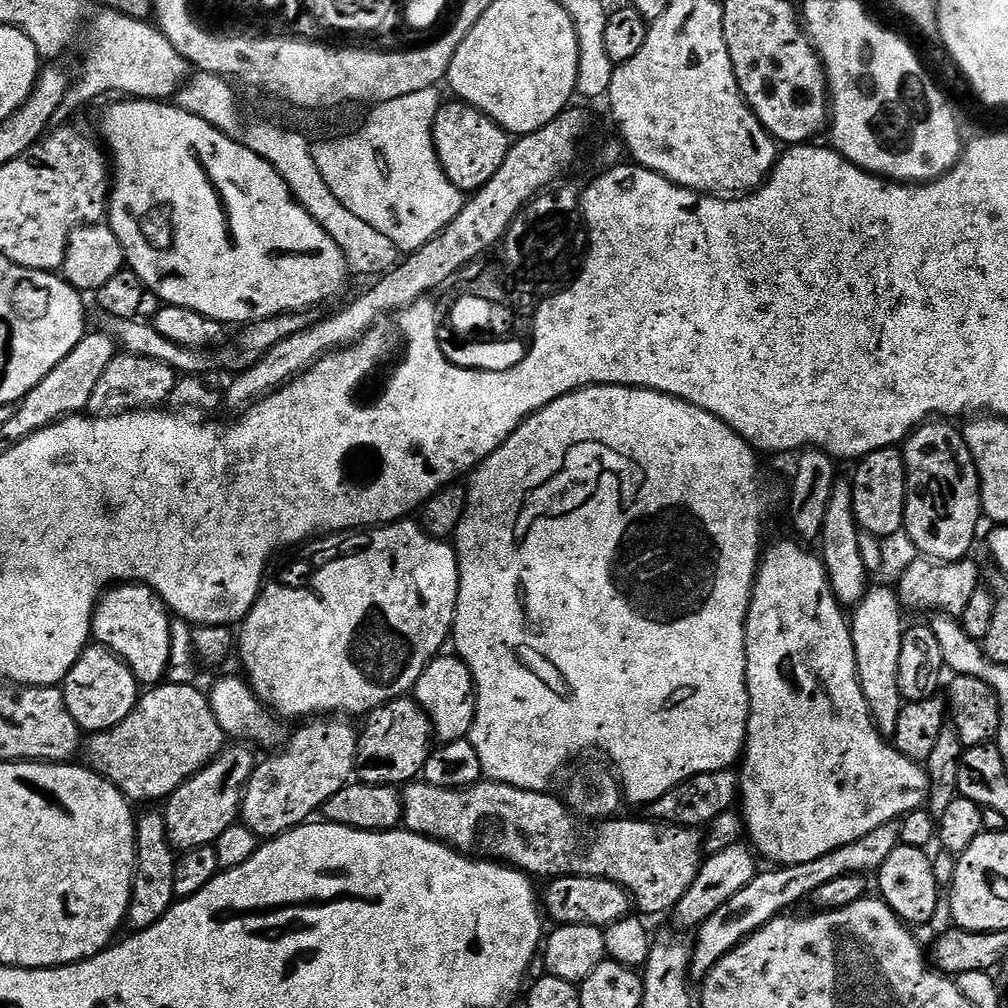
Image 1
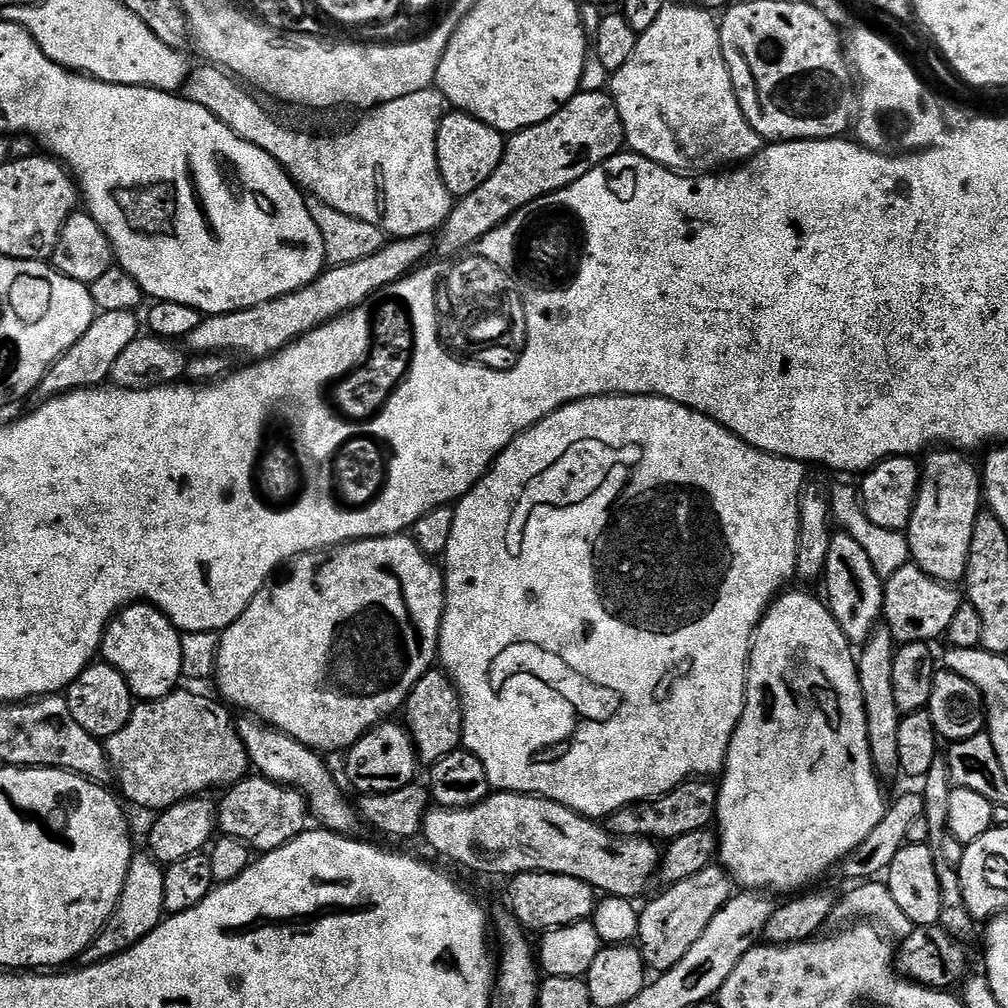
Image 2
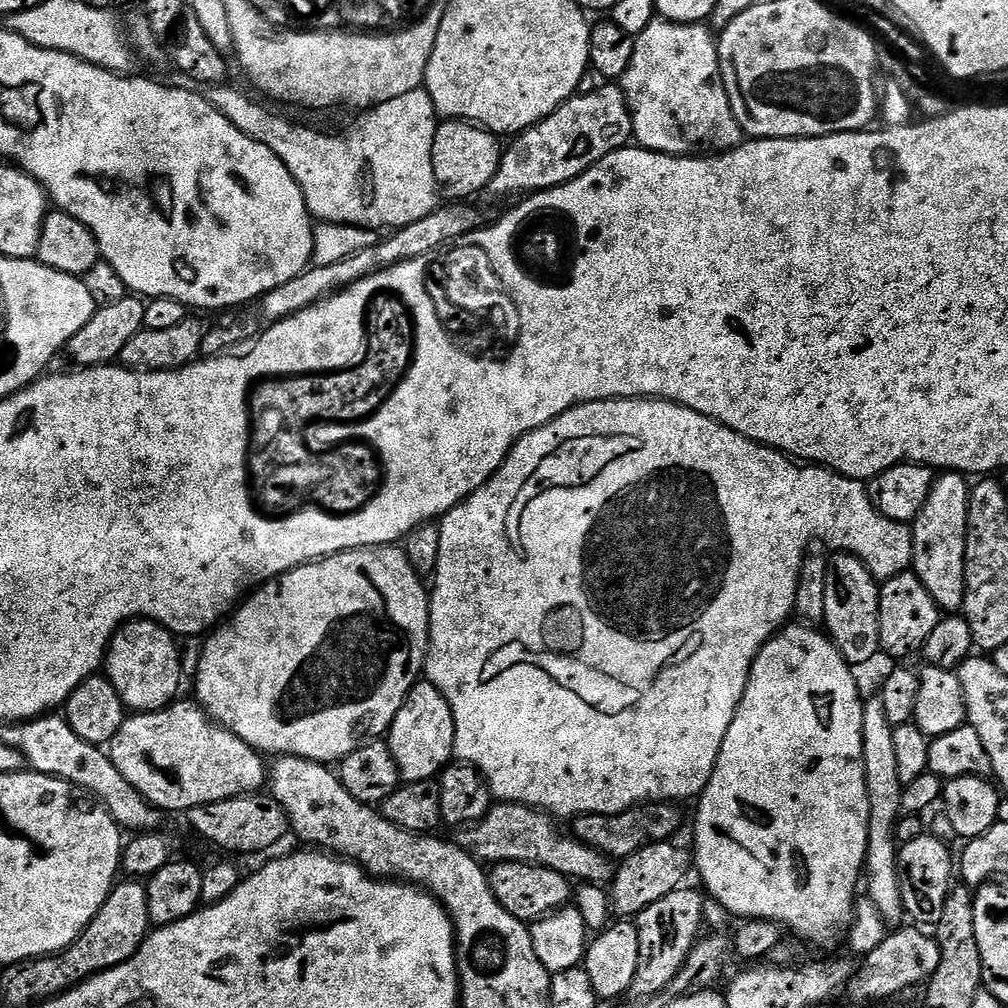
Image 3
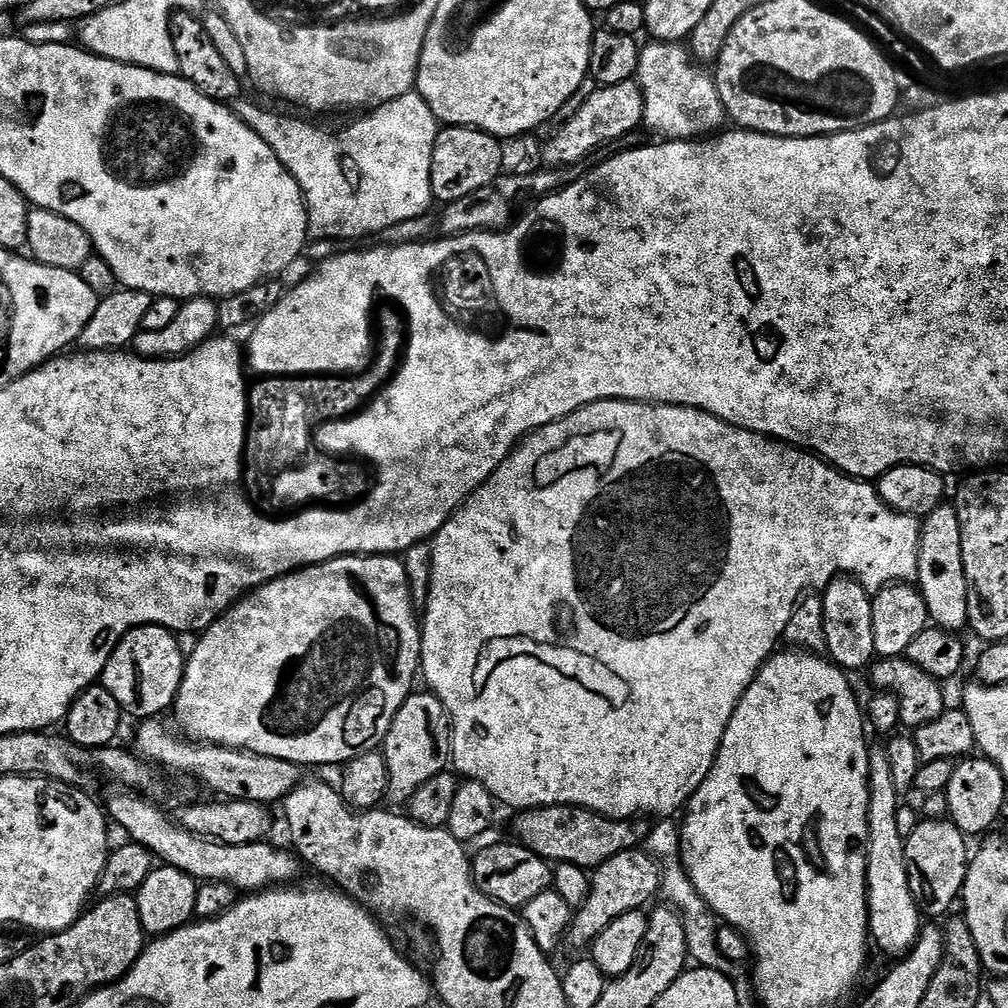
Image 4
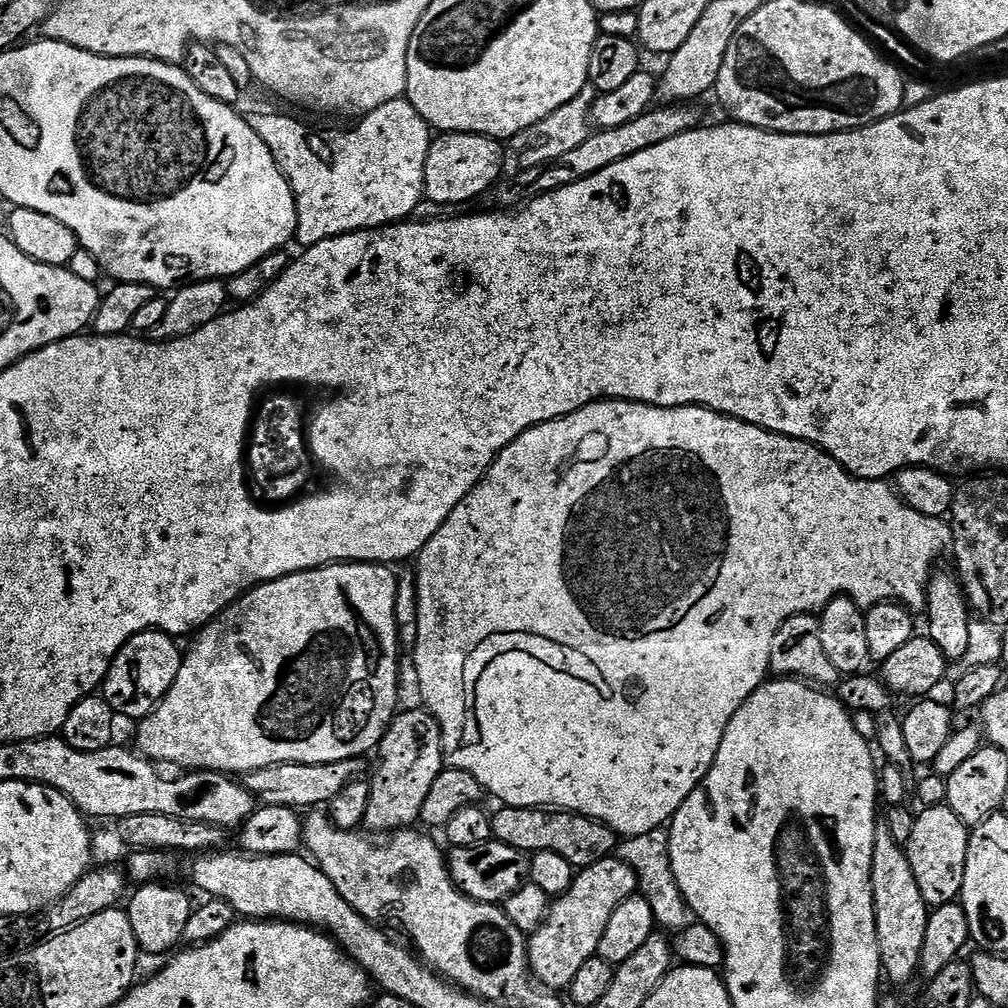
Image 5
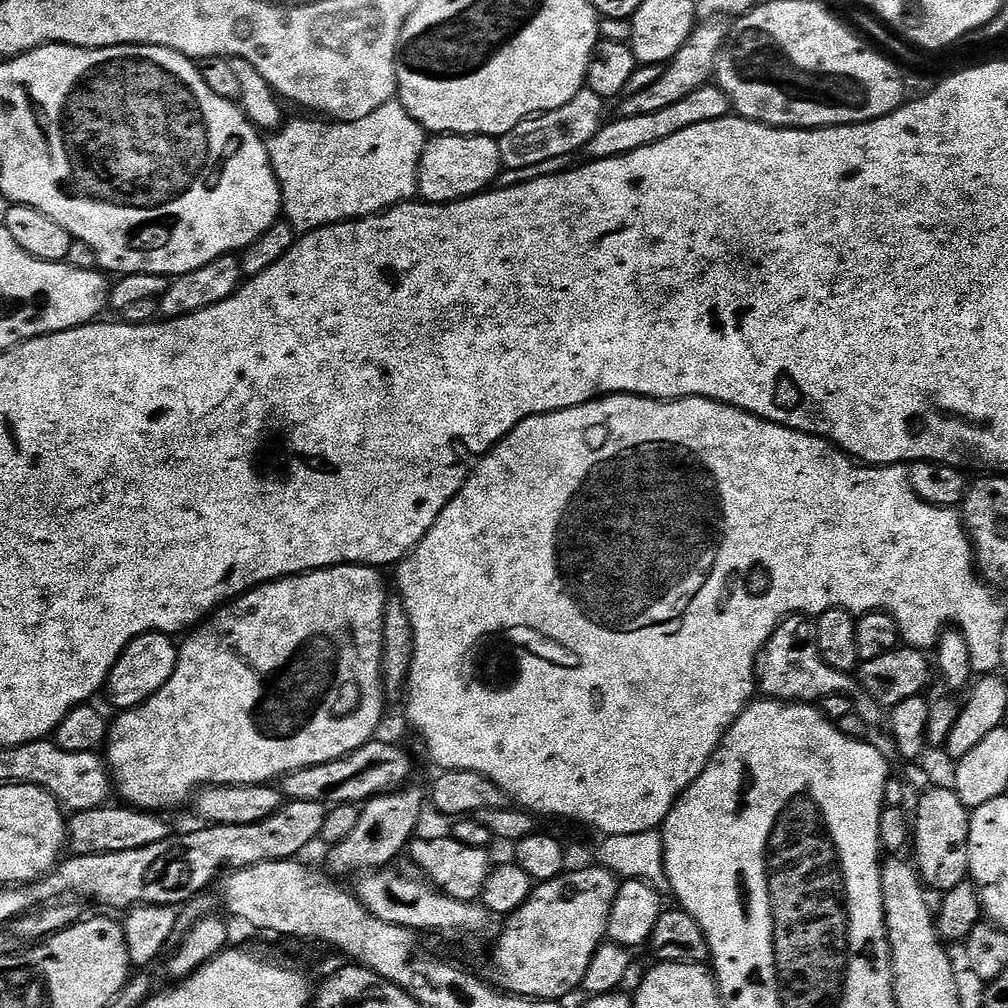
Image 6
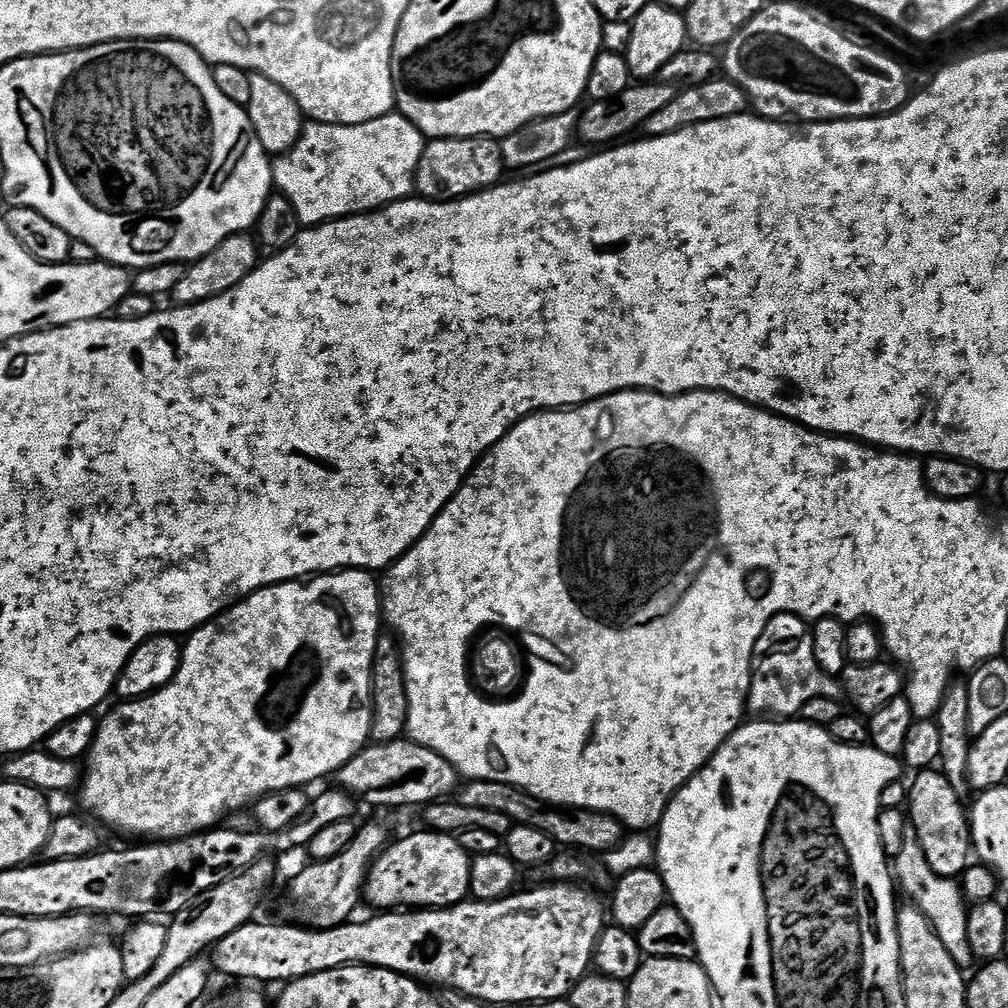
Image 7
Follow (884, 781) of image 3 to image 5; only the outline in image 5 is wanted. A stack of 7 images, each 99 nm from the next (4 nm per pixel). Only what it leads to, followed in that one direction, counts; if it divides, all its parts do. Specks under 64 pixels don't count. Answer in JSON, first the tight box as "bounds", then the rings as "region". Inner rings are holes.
{"bounds":[872,822,930,984],"region":[[[886,822],[876,825],[874,858],[872,859],[872,893],[874,914],[880,943],[880,967],[896,984],[908,984],[917,979],[922,958],[922,942],[926,942],[926,922],[930,906],[914,882],[914,870],[910,870],[905,845],[894,842],[890,826]]]}

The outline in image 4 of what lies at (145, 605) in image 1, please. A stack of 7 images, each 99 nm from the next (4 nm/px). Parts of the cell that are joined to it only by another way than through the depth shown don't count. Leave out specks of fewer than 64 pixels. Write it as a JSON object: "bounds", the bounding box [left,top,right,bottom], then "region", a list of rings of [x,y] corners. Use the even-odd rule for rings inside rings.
{"bounds":[99,624,186,722],"region":[[[144,624],[140,628],[131,628],[116,644],[116,648],[110,654],[106,662],[99,683],[118,702],[121,713],[137,716],[137,721],[143,722],[149,718],[160,718],[164,711],[171,709],[176,703],[176,695],[180,689],[180,683],[184,677],[186,653],[180,649],[177,633],[168,631],[167,628],[159,628],[157,624]]]}

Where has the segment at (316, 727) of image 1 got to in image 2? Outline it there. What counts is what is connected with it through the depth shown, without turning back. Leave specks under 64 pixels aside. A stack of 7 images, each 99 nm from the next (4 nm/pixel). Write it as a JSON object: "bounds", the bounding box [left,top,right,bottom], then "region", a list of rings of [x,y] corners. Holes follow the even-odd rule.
{"bounds":[216,774,309,853],"region":[[[249,774],[231,785],[224,794],[218,800],[216,810],[219,831],[230,838],[238,838],[257,853],[286,846],[286,842],[300,836],[309,827],[308,801],[297,788],[290,788],[287,784],[275,784],[262,775]]]}

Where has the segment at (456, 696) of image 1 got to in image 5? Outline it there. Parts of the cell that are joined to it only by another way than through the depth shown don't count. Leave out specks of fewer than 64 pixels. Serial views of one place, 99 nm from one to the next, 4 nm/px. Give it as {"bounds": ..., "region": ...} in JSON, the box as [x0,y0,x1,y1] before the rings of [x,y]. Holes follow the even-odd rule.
{"bounds":[363,706,446,834],"region":[[[417,706],[409,712],[401,711],[392,717],[391,724],[380,740],[380,765],[370,776],[370,806],[366,810],[363,827],[372,834],[391,834],[408,830],[419,821],[422,806],[434,786],[434,778],[446,767],[444,735],[435,716]],[[413,823],[413,824],[412,824]]]}

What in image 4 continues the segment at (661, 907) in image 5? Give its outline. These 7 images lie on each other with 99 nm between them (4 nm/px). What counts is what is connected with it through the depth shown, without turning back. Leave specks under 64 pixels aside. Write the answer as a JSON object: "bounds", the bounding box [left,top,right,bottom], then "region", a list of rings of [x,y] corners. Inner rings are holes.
{"bounds":[645,818,734,974],"region":[[[664,818],[657,821],[650,829],[645,840],[645,851],[660,859],[661,865],[661,891],[660,896],[669,907],[677,910],[683,922],[683,930],[686,932],[686,946],[689,959],[699,967],[716,969],[728,974],[733,971],[734,966],[721,954],[717,946],[718,922],[710,907],[698,894],[697,888],[693,886],[688,872],[684,869],[680,859],[680,833],[679,823],[672,818]]]}

